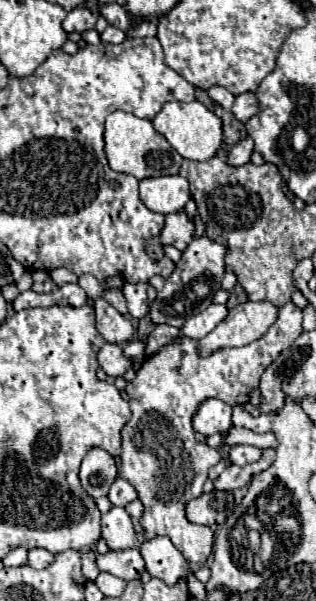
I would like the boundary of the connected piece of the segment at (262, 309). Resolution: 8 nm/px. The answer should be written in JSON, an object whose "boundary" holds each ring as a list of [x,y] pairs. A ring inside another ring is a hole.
{"boundary":[[[245,302],[229,310],[227,318],[217,324],[213,332],[199,340],[199,350],[203,356],[225,348],[225,346],[245,346],[261,338],[277,320],[279,308],[271,302]]]}

